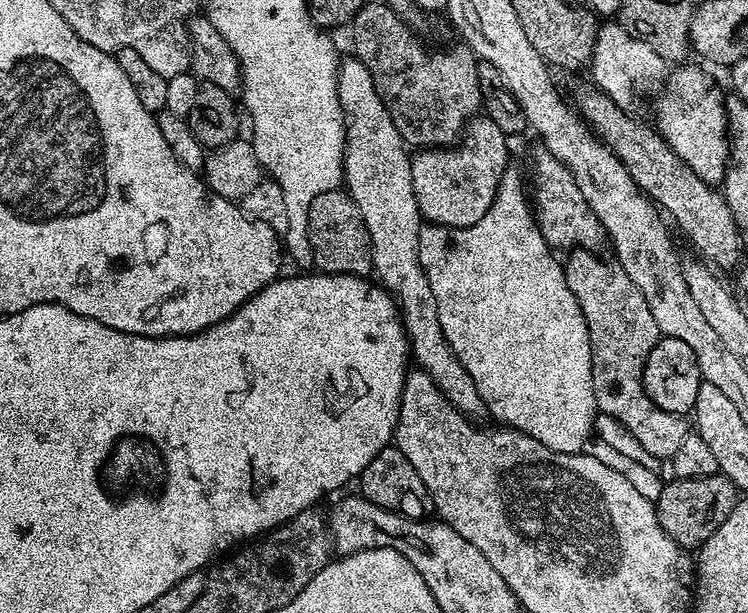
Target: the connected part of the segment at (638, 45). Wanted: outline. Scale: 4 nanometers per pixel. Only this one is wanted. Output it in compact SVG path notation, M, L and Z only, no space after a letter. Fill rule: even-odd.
M601 23L596 30L590 69L591 83L620 108L627 109L635 92L644 92L666 76L666 62L645 40L637 38L623 23Z

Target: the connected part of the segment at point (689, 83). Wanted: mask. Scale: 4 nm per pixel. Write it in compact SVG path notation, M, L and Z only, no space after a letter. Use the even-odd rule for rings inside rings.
M691 64L679 65L673 73L667 75L664 93L656 102L656 125L657 131L667 142L670 149L682 158L684 164L692 170L707 184L719 185L728 171L731 159L731 143L728 138L728 115L725 113L725 93L714 87L711 78L698 66Z

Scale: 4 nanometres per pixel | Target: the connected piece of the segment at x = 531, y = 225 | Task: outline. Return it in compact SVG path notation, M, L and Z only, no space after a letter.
M508 170L500 180L498 190L494 194L494 202L490 202L490 210L465 228L444 228L441 224L425 223L420 229L420 261L422 270L430 282L430 290L434 296L434 306L438 308L438 322L442 325L442 334L446 342L450 342L450 350L462 366L466 366L466 372L470 378L474 378L474 386L478 386L478 394L482 394L482 402L489 413L497 416L501 425L515 431L524 432L530 438L542 442L555 452L579 453L587 445L594 432L594 425L598 415L596 399L594 398L594 382L592 381L592 355L590 354L590 334L586 326L586 318L582 318L582 310L578 306L578 298L566 286L566 274L564 265L558 259L555 260L548 244L542 238L540 229L537 228L533 211L530 209L526 194L520 190L520 180Z

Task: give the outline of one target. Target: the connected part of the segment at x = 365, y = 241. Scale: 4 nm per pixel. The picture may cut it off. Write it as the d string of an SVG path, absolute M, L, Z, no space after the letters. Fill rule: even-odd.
M335 188L318 194L310 202L308 211L308 233L312 263L322 272L347 272L363 277L372 272L372 243L366 230L366 222L347 191Z

